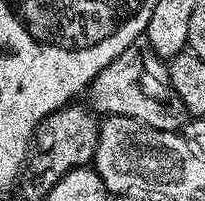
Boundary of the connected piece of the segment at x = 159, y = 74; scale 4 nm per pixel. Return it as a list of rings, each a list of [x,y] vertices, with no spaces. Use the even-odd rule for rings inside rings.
[[[145,40],[133,42],[116,60],[112,60],[94,77],[88,87],[89,101],[99,115],[128,116],[161,130],[181,131],[188,121],[184,100],[172,88],[170,67]]]

